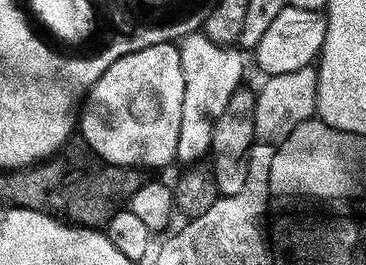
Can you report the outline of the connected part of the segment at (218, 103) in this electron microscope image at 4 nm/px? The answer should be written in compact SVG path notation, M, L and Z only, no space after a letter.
M200 35L187 36L179 45L182 74L186 74L186 103L182 105L182 134L178 134L176 160L184 166L199 165L203 161L200 159L211 153L214 126L226 114L230 98L241 89L240 83L244 80L245 53L236 46L223 48L220 44L211 44Z

